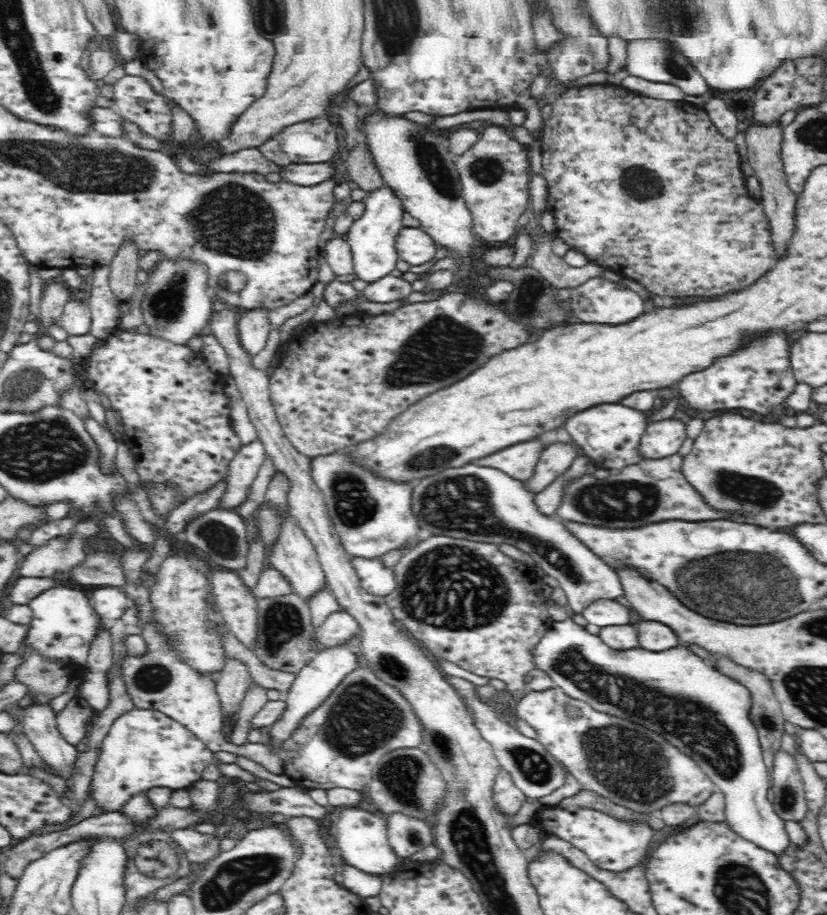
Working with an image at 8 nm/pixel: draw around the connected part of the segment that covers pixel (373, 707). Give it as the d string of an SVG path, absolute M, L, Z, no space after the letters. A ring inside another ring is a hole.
M360 668L347 674L342 684L316 710L309 712L298 728L290 734L281 747L274 750L284 764L284 772L299 788L349 788L350 790L365 791L372 778L372 769L380 759L393 751L421 747L424 734L422 724L412 705L394 685L386 684L370 668Z

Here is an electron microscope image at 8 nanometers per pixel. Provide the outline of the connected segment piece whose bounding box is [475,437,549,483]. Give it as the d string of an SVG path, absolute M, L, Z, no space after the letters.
M543 437L530 439L482 457L475 464L498 469L524 483L534 476L534 468L548 444Z

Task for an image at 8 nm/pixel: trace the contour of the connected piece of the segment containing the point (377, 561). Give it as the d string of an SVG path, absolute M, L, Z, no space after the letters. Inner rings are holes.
M352 556L352 563L359 585L368 594L384 598L395 589L394 566L387 566L381 557L364 559Z

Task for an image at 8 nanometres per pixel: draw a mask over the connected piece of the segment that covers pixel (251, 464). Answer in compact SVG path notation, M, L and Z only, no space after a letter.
M260 437L244 445L230 463L225 489L215 508L235 511L246 502L250 486L266 460L266 445Z

